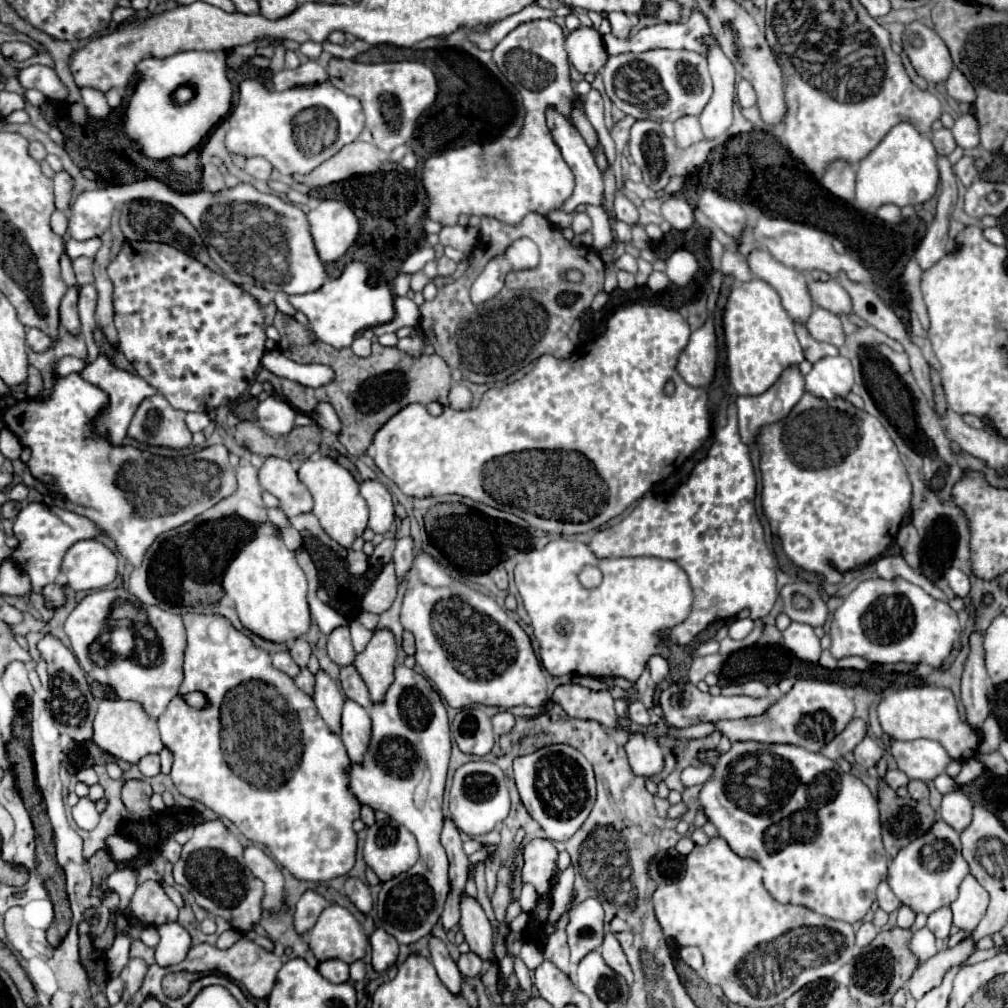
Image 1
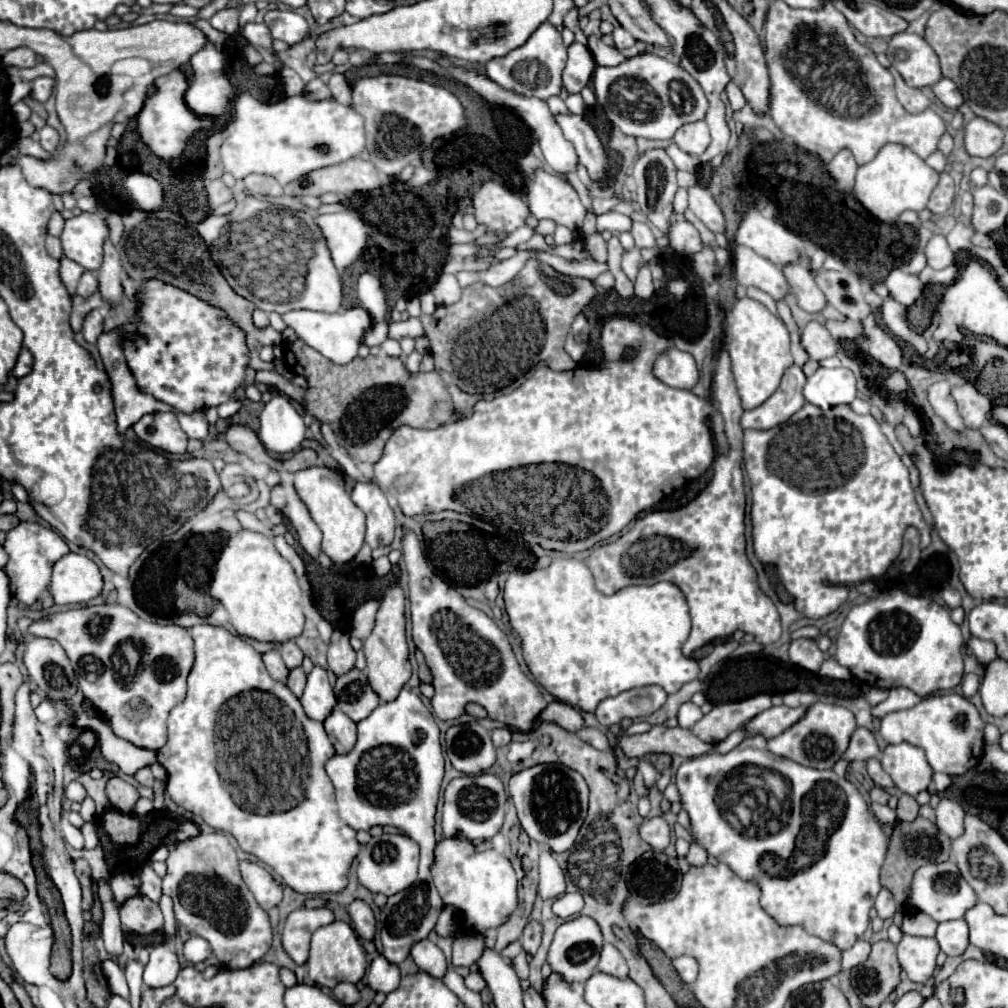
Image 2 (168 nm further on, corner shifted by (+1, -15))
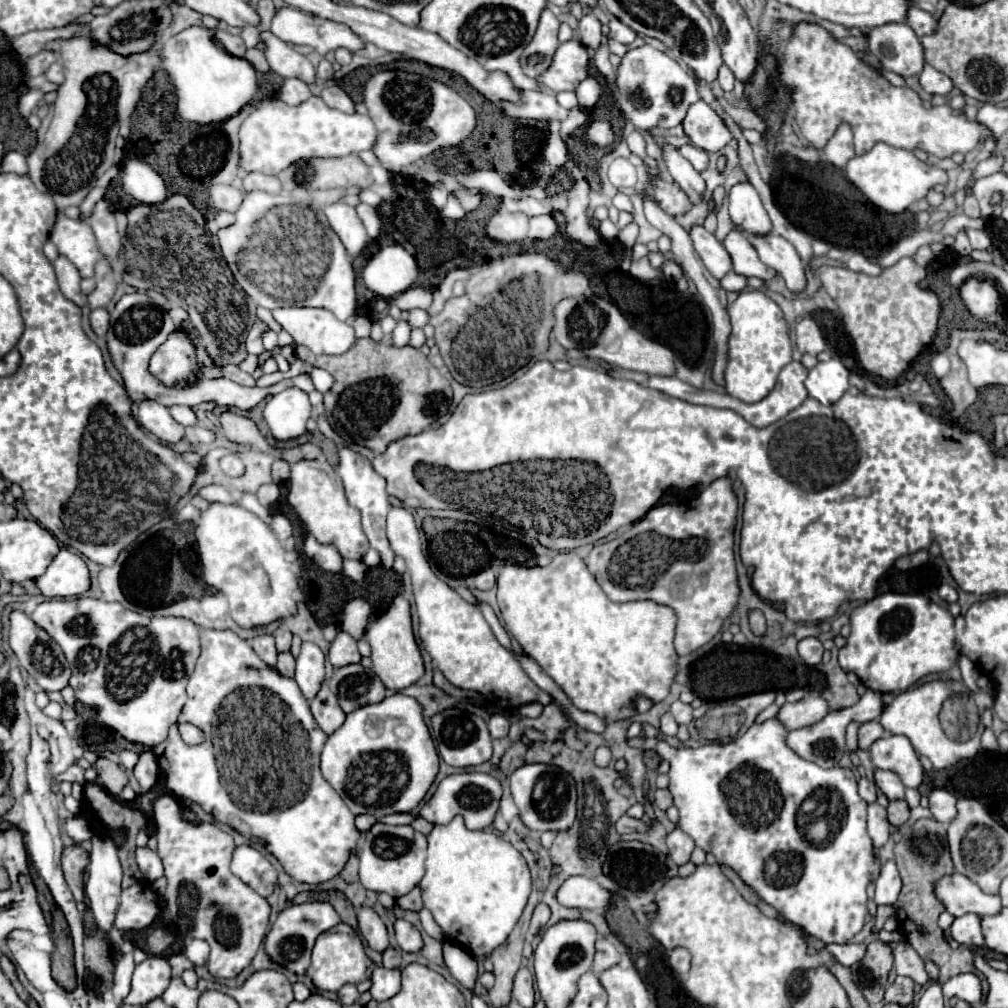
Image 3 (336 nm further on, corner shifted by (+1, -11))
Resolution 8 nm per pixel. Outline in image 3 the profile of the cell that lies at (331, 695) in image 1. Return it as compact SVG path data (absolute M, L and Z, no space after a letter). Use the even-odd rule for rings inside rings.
M302 642L300 654L296 656L294 680L308 700L314 698L314 692L318 692L318 684L322 684L324 680L324 654L316 644Z

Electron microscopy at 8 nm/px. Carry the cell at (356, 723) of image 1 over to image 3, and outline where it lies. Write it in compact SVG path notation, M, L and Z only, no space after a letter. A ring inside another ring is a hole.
M322 682L320 686L320 692L308 702L310 704L310 710L312 710L312 716L314 720L318 722L318 726L330 736L336 728L342 726L342 720L346 718L346 714L342 712L340 704L338 704L338 698L330 692L328 684Z

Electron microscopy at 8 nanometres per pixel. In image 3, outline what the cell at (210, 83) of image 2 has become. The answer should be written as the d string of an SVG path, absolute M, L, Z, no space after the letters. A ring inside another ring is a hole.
M192 26L172 36L162 46L162 68L170 76L176 94L176 114L184 120L210 124L236 116L256 94L256 70L244 58L230 56L212 40L212 32L204 26Z

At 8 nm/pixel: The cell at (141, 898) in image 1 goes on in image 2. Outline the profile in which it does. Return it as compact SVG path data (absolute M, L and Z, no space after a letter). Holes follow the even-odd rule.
M142 894L126 900L120 906L120 918L124 922L122 926L136 934L152 934L162 930L164 926L164 916L160 906Z

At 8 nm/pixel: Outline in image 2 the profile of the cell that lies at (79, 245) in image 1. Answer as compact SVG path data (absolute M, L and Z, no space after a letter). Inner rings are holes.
M60 258L60 276L62 276L62 282L64 282L64 286L68 288L70 294L76 292L76 284L78 284L78 280L80 280L80 276L82 276L84 272L86 272L86 270L84 270L80 264L76 264L74 260L70 260L70 258Z

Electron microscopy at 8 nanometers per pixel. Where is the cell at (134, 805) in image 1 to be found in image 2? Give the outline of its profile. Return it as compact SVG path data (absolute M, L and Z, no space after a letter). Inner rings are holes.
M122 778L108 780L106 794L108 794L108 800L110 800L112 808L118 810L118 812L124 812L124 814L132 814L136 802L140 798L138 790L134 786L130 786L128 782L124 782Z

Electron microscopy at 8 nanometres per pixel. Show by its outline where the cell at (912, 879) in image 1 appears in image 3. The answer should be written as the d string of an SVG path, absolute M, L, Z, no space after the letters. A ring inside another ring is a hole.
M954 872L938 882L938 898L944 902L946 910L954 916L964 916L974 912L978 916L994 916L1002 910L998 894L986 894L970 878Z

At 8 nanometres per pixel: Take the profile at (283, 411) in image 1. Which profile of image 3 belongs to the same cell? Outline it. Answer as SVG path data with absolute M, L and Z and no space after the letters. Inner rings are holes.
M288 388L266 402L264 420L276 440L298 438L306 432L306 422L310 418L308 394L300 388Z

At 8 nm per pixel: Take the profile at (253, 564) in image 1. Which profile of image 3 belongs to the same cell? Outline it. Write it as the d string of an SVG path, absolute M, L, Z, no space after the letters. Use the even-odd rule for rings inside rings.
M212 502L208 510L200 512L194 526L202 576L206 584L224 592L230 604L230 616L242 628L270 624L274 620L292 616L296 612L294 590L298 588L292 574L286 550L278 542L274 530L256 514L236 504Z

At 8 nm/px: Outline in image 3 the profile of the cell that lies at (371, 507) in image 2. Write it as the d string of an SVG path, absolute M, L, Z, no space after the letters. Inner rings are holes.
M340 446L338 448L338 464L336 464L336 472L344 482L344 492L346 498L352 506L356 506L362 514L362 530L370 540L370 546L376 548L382 556L382 566L384 568L392 568L394 564L394 552L390 552L390 544L386 540L386 514L390 510L390 498L386 494L386 480L382 480L382 476L378 476L370 464L368 458L364 458L362 454Z

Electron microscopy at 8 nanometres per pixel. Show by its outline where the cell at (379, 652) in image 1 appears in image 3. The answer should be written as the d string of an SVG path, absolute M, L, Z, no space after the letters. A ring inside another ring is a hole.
M396 596L394 602L390 604L390 608L382 616L370 620L364 638L372 646L372 656L370 656L372 668L374 668L374 672L378 672L378 678L384 682L386 688L404 690L424 676L424 660L422 660L422 654L414 640L414 632L412 632L410 604L402 596Z

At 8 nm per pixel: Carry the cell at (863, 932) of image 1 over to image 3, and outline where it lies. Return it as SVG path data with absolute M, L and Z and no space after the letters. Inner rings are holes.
M828 944L826 946L844 966L852 966L856 964L858 960L864 958L864 952L866 952L866 944Z

